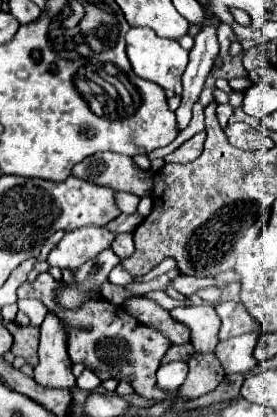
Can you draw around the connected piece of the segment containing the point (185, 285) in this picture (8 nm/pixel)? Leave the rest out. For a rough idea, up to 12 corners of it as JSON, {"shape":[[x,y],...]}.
{"shape":[[177,275],[169,287],[183,295],[193,295],[199,287],[223,287],[213,279]]}

